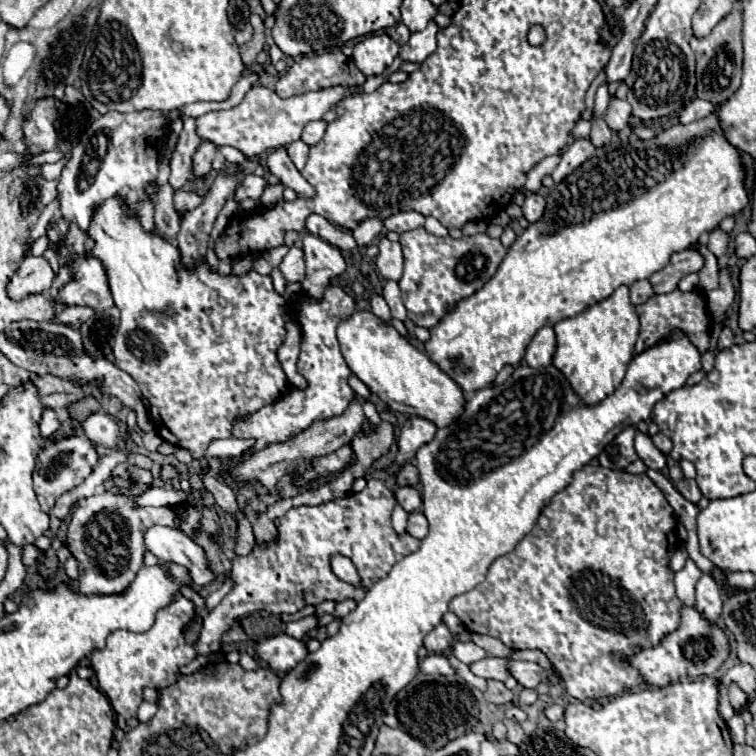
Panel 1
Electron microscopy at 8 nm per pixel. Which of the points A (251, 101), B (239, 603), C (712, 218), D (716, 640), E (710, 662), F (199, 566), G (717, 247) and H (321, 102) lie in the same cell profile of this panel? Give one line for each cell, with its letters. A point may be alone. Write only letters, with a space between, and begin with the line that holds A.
A H
B
C
D E
F
G

